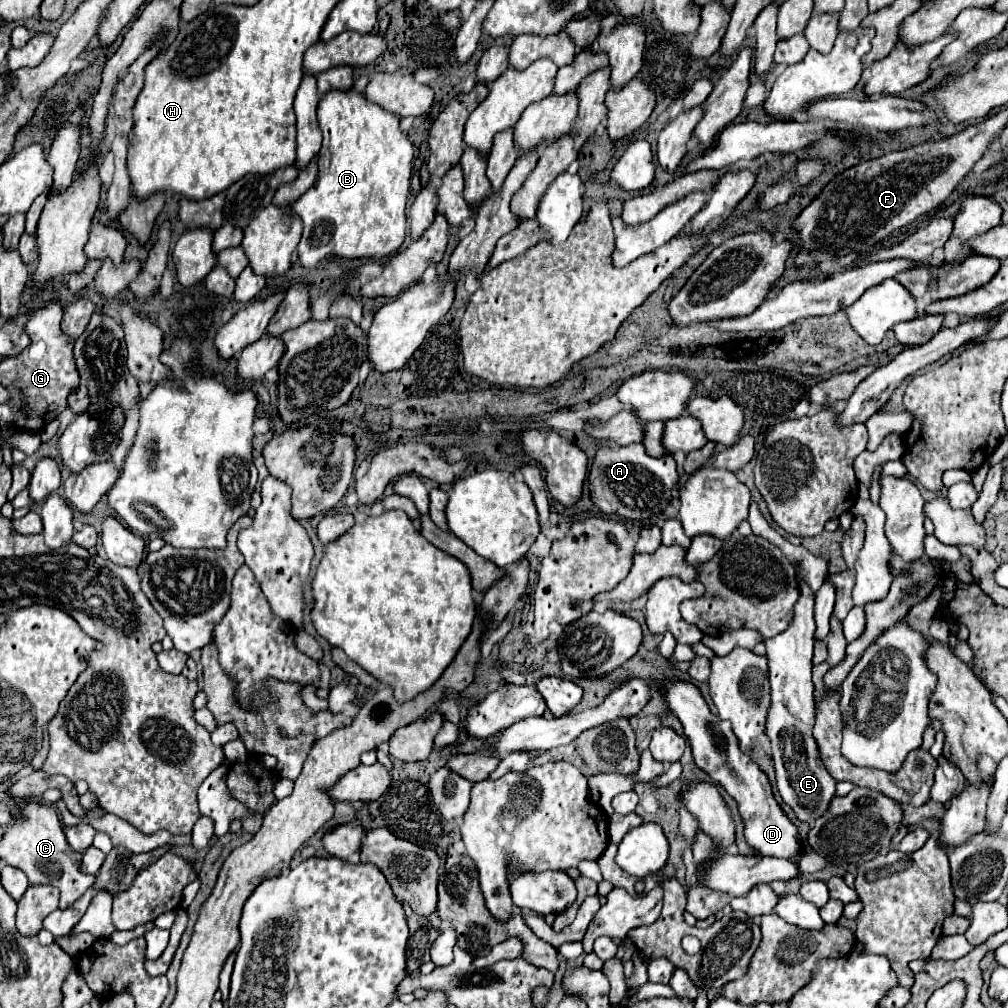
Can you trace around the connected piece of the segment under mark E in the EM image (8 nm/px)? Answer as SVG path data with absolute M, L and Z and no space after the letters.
M801 583L801 599L795 607L795 619L783 633L763 639L751 629L737 629L721 637L703 637L703 643L711 647L717 655L728 655L735 647L752 650L758 643L767 647L769 659L769 681L771 681L771 709L767 719L767 737L773 747L773 761L777 771L777 789L787 805L793 807L795 816L809 824L819 819L831 805L835 797L835 779L827 773L819 757L819 747L813 737L815 723L815 701L813 701L813 681L811 681L811 659L813 659L813 591L809 585Z

